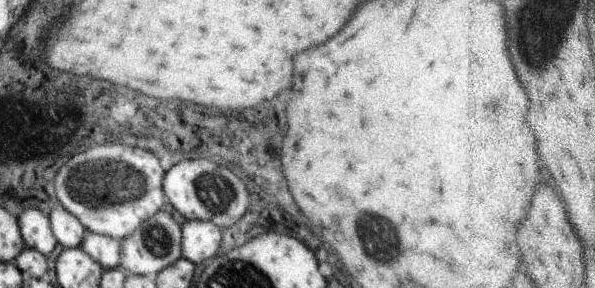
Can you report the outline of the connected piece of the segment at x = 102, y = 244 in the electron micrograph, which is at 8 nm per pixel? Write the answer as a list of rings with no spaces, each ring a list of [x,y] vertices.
[[[86,230],[79,247],[90,254],[103,270],[117,268],[120,265],[120,240]]]

